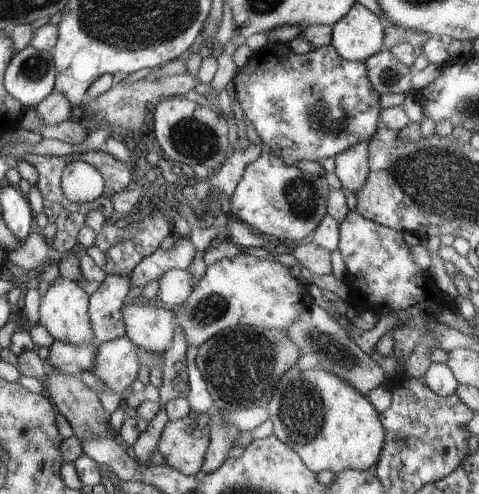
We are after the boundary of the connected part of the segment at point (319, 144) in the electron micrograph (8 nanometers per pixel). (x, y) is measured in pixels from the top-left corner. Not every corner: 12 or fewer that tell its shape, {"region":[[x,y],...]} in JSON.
{"region":[[267,43],[236,71],[244,116],[287,165],[382,126],[364,60]]}

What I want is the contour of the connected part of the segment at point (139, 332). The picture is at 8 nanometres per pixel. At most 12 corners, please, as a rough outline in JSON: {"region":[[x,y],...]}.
{"region":[[130,302],[126,336],[164,355],[173,340],[171,308]]}

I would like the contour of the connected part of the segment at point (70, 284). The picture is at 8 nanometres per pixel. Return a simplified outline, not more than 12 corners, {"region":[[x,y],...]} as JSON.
{"region":[[59,276],[41,296],[39,324],[54,341],[94,340],[88,292]]}

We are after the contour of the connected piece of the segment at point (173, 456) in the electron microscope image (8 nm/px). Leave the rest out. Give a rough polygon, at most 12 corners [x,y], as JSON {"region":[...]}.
{"region":[[209,414],[165,424],[157,449],[184,476],[202,470]]}

